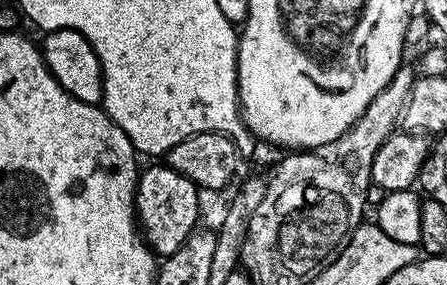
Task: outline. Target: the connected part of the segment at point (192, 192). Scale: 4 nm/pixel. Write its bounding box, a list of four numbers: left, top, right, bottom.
[134,163,200,258]

